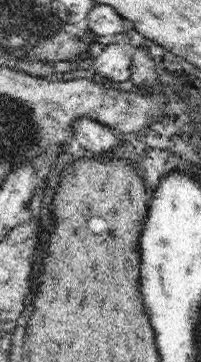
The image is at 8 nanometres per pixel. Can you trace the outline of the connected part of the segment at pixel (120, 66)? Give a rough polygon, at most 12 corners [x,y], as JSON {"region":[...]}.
{"region":[[108,44],[94,60],[101,76],[125,82],[131,50]]}

